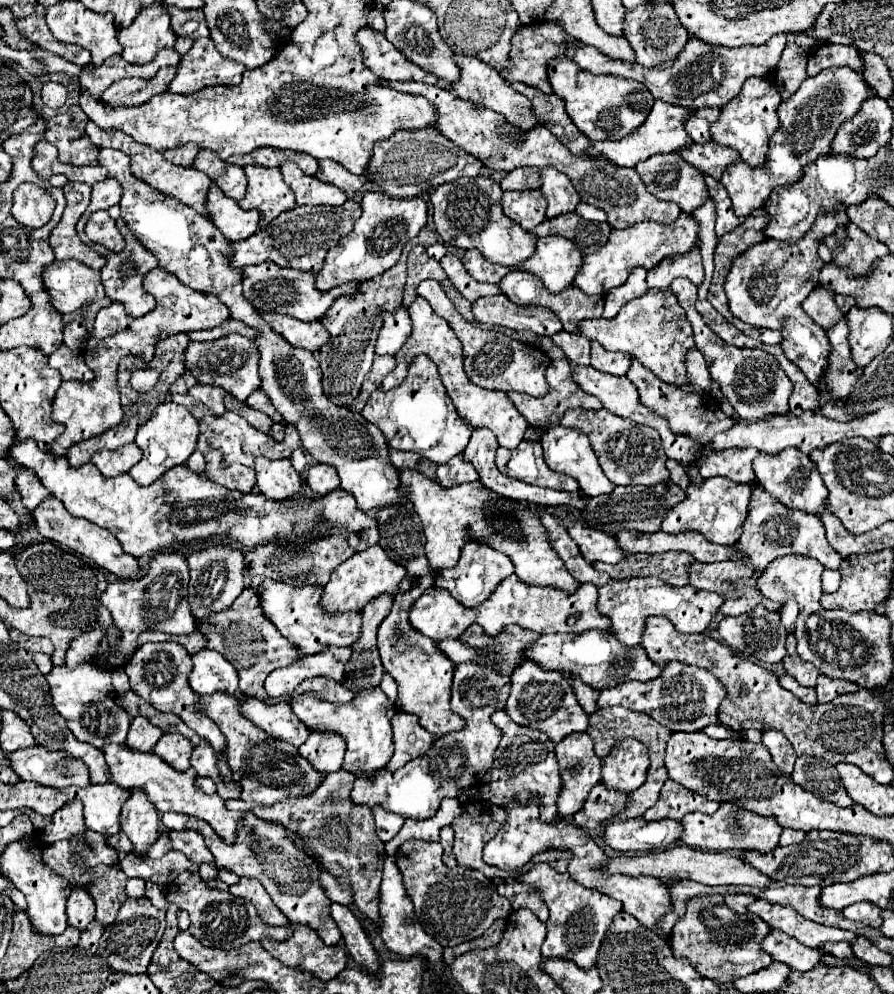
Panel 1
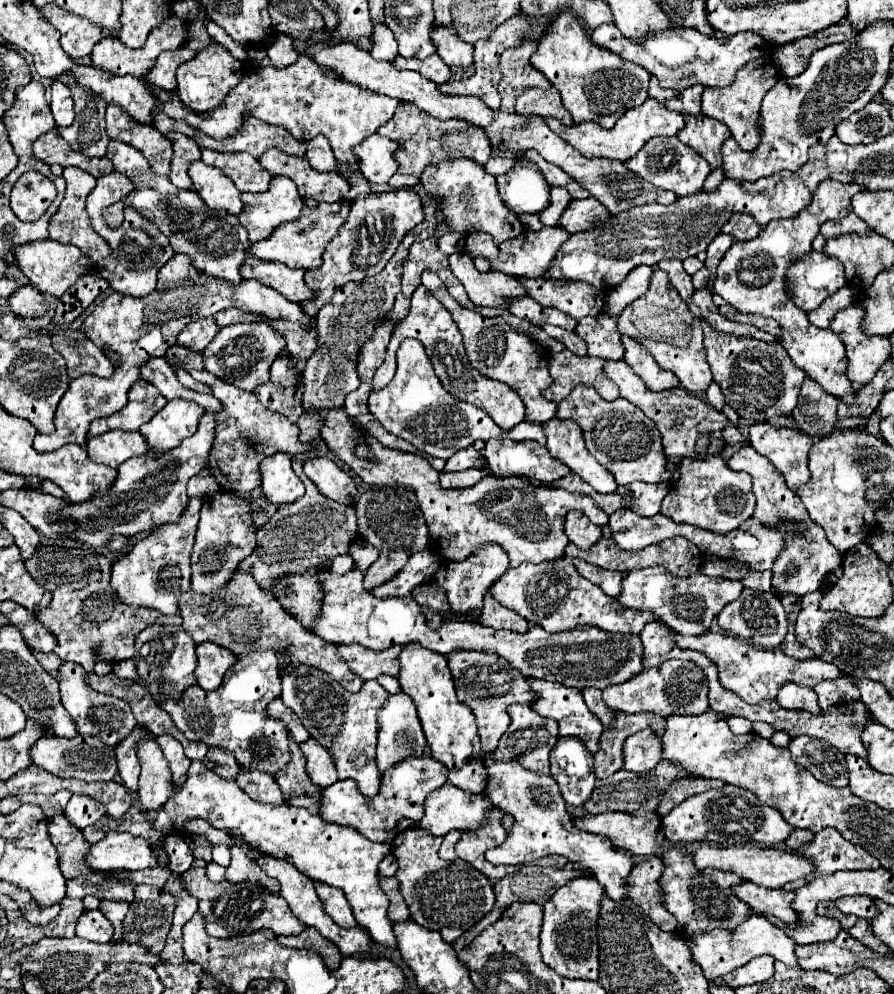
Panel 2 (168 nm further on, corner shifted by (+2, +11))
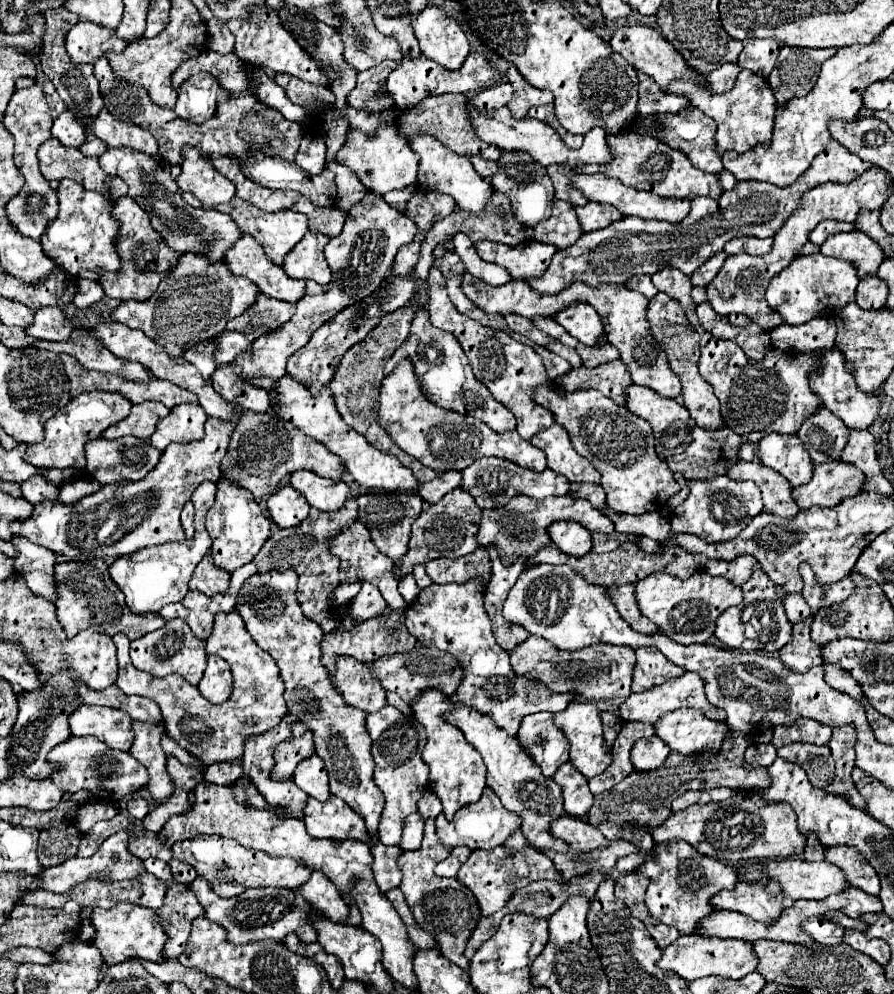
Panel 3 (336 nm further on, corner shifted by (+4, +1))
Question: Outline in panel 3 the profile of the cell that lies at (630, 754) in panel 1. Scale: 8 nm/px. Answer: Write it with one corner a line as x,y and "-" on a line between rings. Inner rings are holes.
657,735
649,739
639,739
631,749
631,759
637,771
657,769
667,755
669,755
669,747

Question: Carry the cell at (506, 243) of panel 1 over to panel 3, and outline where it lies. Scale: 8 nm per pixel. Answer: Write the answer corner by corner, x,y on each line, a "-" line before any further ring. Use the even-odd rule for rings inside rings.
421,131
421,135
409,139
409,147
421,157
417,183
427,185
429,189
437,189
437,191
451,195
459,209
465,209
465,211
471,211
471,213
479,213
479,211
485,209
485,203
493,197
493,187
491,187
491,183
487,183
485,179
481,179
477,175
477,171
473,169
469,159
449,151
449,147
445,147
443,143
439,143
431,135
425,135
423,131

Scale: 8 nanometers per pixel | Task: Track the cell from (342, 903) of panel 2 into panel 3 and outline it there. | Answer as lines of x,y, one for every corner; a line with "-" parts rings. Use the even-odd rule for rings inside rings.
313,871
311,879
299,891
319,913
323,913
333,923
343,923
347,919
347,903
341,899
341,893
337,887
333,887
331,879
325,879
321,871

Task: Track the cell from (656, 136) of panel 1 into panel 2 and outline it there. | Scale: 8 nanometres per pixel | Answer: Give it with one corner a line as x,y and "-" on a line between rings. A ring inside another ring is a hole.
647,97
643,105
627,111
615,123
613,129
601,129
597,123
579,123
579,125
565,127
561,121
555,121
551,117
545,119
545,121
547,121
547,125
551,127
553,133
557,133
561,139
565,139
569,145
573,145
581,155
585,155
585,157
609,157
609,159
621,159
621,161
627,161
627,159
635,157
637,151
651,137
657,137
657,135
663,135
663,137
677,135
683,129
683,125
685,125
683,115
665,109
665,105
661,105
653,97

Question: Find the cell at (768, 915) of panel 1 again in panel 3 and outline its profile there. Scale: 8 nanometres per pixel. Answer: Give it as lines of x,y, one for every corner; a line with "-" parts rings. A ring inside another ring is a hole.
737,879
737,885
733,891
719,891
717,895
713,895
711,899
715,909
729,909
729,911
737,911
743,913
755,921
773,921
781,915
781,911
785,907
791,905
791,899
785,899
785,895
781,895
781,887
773,887
773,883
741,883
741,879

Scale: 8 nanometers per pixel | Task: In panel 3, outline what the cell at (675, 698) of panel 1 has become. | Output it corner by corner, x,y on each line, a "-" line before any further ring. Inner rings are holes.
685,673
683,677
679,679
671,679
667,683
663,683
661,687
653,687
649,691
643,691
643,693
631,693
629,699
621,705
621,713
619,717
623,721
641,721
641,723
655,723
661,715
669,713
669,711
675,711
675,709
681,709
681,707
695,707
695,709
701,709
709,719
713,721
723,721
725,723
725,711
713,707
707,699
705,699
705,689
703,689
703,683
701,683
701,677
699,675
693,675
693,673

